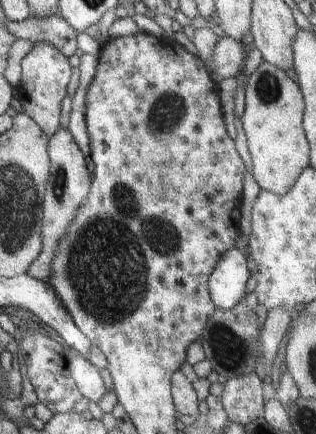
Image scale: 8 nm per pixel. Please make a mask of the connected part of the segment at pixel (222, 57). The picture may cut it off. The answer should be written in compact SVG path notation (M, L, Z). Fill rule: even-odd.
M219 36L219 41L215 43L209 61L205 61L200 56L198 59L215 81L216 77L225 79L239 75L240 68L243 67L243 64L245 65L247 55L244 52L243 42L235 41L229 36Z

